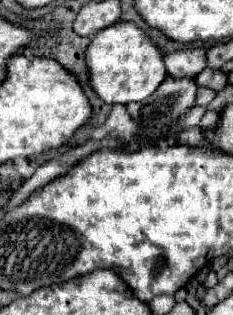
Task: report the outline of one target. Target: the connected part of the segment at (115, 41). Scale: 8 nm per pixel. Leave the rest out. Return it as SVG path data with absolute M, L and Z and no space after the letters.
M116 22L110 28L100 30L86 50L86 64L90 70L92 86L96 88L98 96L108 104L146 100L168 76L164 52L158 48L152 36L148 36L132 22Z

